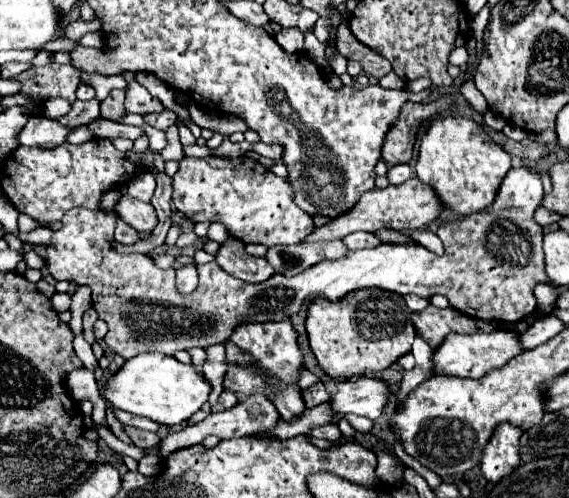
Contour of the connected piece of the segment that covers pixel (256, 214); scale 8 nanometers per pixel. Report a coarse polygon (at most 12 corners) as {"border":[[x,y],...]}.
{"border":[[185,156],[173,204],[245,244],[303,242],[313,218],[249,156]]}

